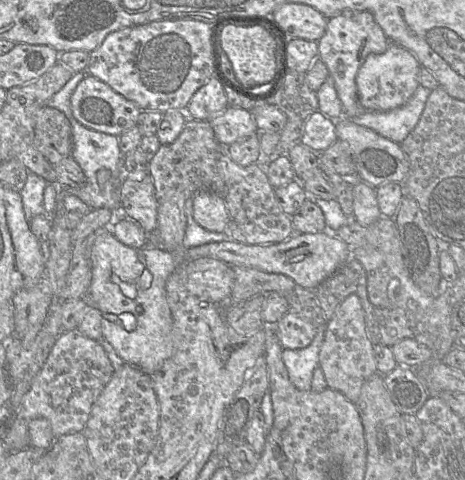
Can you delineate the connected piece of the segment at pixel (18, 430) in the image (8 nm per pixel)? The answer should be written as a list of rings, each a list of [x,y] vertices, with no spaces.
[[[78,328],[59,336],[7,427],[3,440],[8,451],[17,452],[31,446],[29,423],[35,418],[47,419],[56,438],[82,432],[96,399],[113,372],[111,361],[99,341],[86,337]]]

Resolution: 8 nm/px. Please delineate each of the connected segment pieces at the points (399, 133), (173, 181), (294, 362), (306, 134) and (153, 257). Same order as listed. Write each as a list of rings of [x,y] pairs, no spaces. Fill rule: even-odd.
[[[419,85],[411,98],[400,107],[389,111],[365,111],[348,119],[400,145],[418,124],[430,93],[429,88]]]
[[[188,118],[177,139],[170,144],[161,145],[148,162],[158,201],[172,189],[189,191],[191,197],[200,191],[225,197],[226,184],[220,171],[220,160],[224,150],[225,147],[216,139],[210,121]]]
[[[327,324],[320,326],[312,342],[300,349],[284,349],[282,359],[290,381],[301,390],[311,389],[313,372],[319,366],[319,355],[324,340]]]
[[[317,110],[305,121],[300,142],[316,153],[321,153],[337,139],[336,121]]]
[[[110,228],[98,233],[92,248],[92,280],[84,297],[101,313],[103,338],[113,346],[124,363],[148,375],[159,371],[174,352],[173,319],[167,302],[166,282],[178,265],[178,258],[162,246],[126,246],[115,238]]]

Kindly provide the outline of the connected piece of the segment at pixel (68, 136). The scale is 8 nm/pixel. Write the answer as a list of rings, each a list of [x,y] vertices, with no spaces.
[[[44,106],[37,111],[34,146],[50,165],[56,165],[64,158],[72,157],[72,127],[62,111],[50,106]]]

